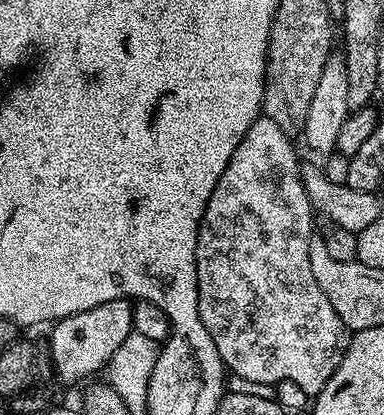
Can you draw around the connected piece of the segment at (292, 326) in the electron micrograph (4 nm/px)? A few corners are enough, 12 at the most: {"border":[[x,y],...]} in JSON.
{"border":[[249,125],[197,233],[230,374],[325,389],[349,342],[321,293],[292,136]]}

